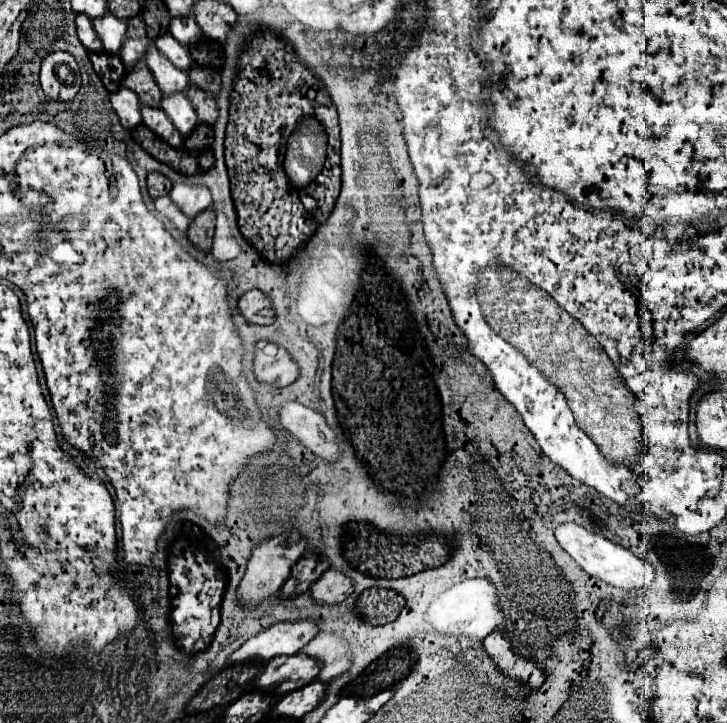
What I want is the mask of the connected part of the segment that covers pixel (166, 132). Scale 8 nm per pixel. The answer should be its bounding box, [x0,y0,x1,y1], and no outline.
[140,105,182,147]

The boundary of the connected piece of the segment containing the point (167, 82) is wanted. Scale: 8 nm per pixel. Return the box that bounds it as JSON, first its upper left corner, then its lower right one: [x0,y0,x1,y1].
[144,43,188,93]

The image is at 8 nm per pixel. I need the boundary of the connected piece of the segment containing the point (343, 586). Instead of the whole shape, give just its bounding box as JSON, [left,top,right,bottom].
[312,569,354,603]

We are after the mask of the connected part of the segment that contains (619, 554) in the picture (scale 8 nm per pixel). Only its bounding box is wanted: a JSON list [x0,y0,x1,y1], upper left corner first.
[556,523,654,589]

